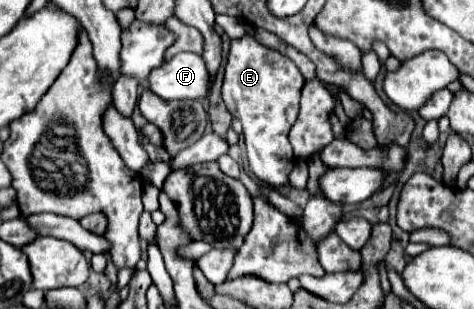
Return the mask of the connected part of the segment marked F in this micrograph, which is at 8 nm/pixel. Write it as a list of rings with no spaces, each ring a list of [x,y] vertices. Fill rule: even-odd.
[[[179,52],[169,62],[153,70],[147,82],[163,100],[197,100],[207,96],[211,76],[199,54]]]

